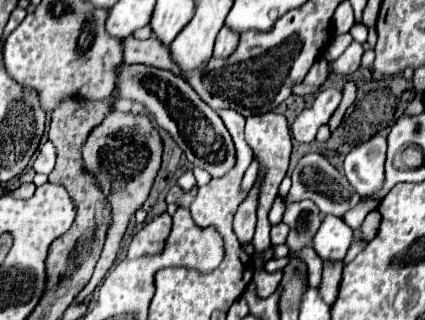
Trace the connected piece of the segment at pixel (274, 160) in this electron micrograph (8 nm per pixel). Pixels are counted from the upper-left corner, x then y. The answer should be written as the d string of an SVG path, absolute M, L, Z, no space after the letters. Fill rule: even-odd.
M266 112L266 114L258 114L258 116L250 116L246 118L246 140L252 146L254 154L260 160L260 166L266 168L266 178L260 190L260 202L258 202L258 224L256 224L256 232L252 238L254 250L256 250L256 258L254 258L254 266L258 272L264 272L264 260L262 260L262 252L266 252L272 244L270 244L270 222L268 222L268 208L272 206L272 200L278 194L278 186L282 182L282 178L286 176L288 170L288 162L290 162L290 152L292 152L292 134L290 134L290 124L286 120L284 114L274 114L274 112Z

